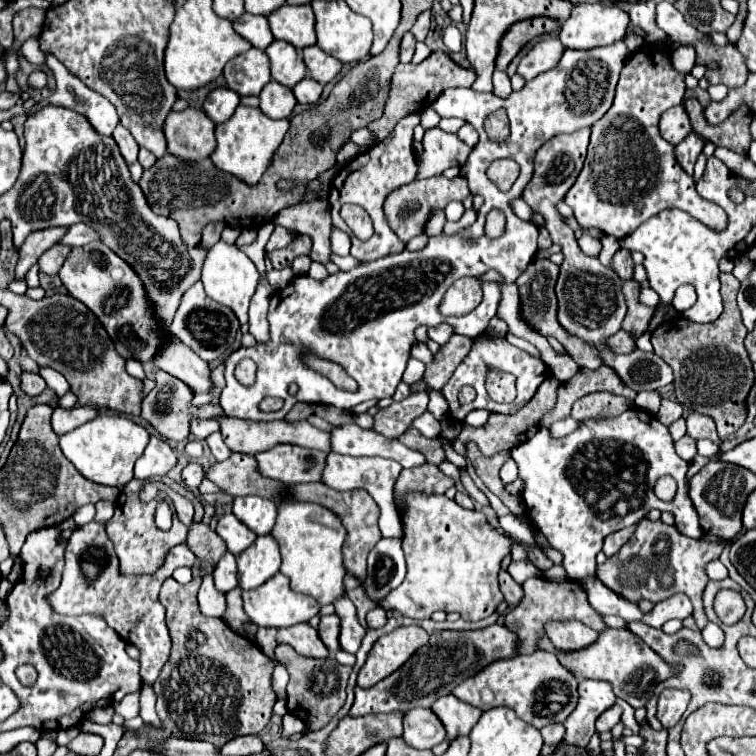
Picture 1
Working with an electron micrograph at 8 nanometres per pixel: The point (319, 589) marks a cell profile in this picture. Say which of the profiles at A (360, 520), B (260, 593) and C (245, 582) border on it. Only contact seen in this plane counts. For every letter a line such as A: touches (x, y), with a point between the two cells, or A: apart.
A: touches (340, 522)
B: touches (299, 592)
C: touches (279, 550)

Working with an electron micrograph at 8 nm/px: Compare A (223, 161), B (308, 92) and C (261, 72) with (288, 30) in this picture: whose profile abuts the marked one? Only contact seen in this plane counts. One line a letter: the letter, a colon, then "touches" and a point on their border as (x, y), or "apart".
A: apart
B: apart
C: apart

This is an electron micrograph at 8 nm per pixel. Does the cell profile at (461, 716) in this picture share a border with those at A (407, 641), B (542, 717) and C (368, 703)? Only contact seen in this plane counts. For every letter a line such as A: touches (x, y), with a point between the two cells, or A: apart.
A: apart
B: touches (467, 702)
C: touches (438, 698)

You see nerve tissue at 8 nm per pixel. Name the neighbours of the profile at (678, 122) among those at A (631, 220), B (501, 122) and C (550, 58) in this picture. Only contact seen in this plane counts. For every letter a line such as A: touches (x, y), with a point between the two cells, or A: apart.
A: touches (659, 122)
B: apart
C: apart

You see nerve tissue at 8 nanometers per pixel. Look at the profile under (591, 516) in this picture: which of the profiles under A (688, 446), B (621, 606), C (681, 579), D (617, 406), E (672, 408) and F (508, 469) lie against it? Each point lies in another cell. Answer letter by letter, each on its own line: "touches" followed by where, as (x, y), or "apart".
A: touches (678, 454)
B: touches (586, 577)
C: touches (685, 534)
D: touches (609, 418)
E: touches (660, 421)
F: touches (516, 465)

